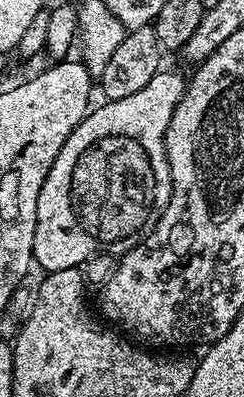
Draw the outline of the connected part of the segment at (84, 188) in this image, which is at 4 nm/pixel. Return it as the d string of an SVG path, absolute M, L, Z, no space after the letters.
M163 68L158 71L156 76L152 76L152 80L148 80L148 84L144 84L144 88L140 88L140 92L135 92L132 96L124 96L124 100L116 100L115 102L103 101L101 103L102 106L95 105L87 113L86 117L82 119L82 123L70 133L68 140L64 144L64 148L60 148L60 152L56 156L56 160L52 164L52 168L48 172L44 184L40 188L40 196L36 204L34 262L37 265L42 265L44 268L43 271L63 270L64 268L72 268L73 266L82 268L99 254L108 254L111 256L127 254L133 246L138 245L153 230L154 225L160 220L160 216L164 212L164 208L168 204L170 193L172 192L170 165L168 164L168 156L166 155L166 133L168 132L168 124L172 120L172 112L176 112L176 104L180 104L180 100L184 96L186 83L187 79L185 77L181 78L176 71Z

